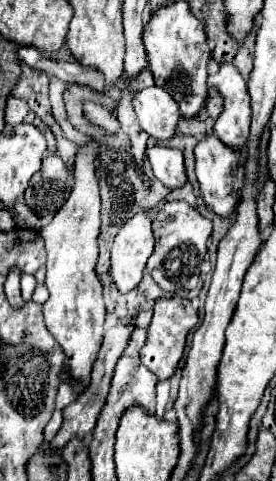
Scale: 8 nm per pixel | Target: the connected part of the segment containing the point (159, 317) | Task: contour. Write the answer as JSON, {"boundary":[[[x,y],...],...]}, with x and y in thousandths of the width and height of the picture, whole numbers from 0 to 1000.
{"boundary":[[[598,617],[598,622],[569,622],[562,630],[562,651],[554,651],[554,667],[540,676],[540,688],[533,688],[533,709],[511,726],[511,751],[533,767],[547,767],[576,792],[598,792],[612,788],[634,767],[641,767],[641,755],[663,738],[663,721],[670,721],[670,705],[678,705],[678,692],[714,676],[721,659],[714,659],[714,647],[692,638],[685,622],[670,617]]]}

